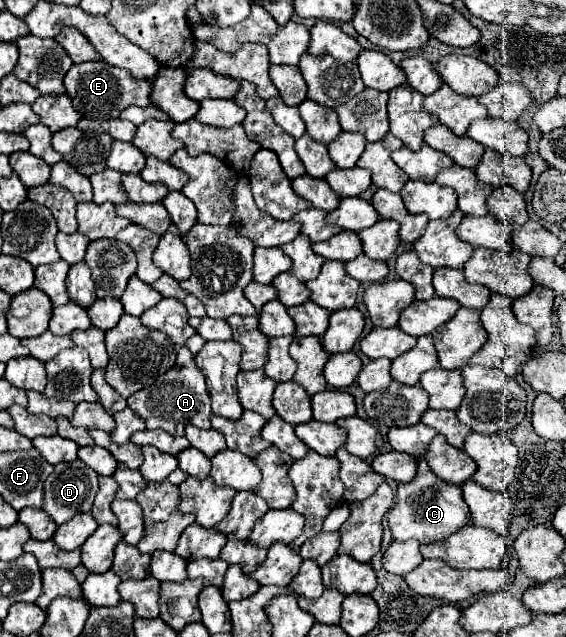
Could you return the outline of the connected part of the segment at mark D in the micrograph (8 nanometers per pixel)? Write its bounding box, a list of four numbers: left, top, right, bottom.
[43,459,97,525]

